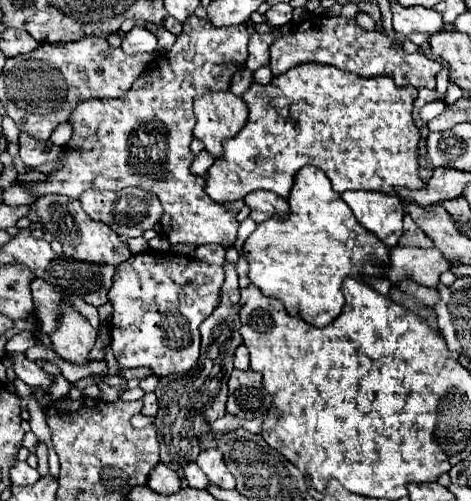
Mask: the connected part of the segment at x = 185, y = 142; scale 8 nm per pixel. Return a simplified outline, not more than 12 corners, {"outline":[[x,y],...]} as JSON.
{"outline":[[191,16],[121,98],[81,102],[35,196],[137,186],[171,244],[231,248],[191,174],[193,100],[245,66],[245,24]]}

